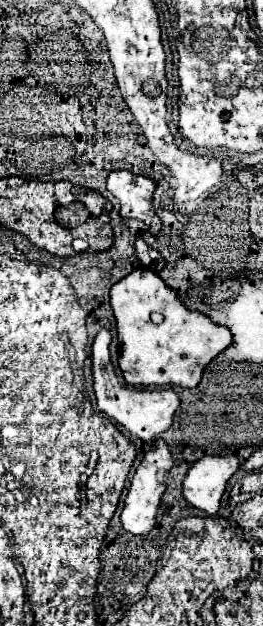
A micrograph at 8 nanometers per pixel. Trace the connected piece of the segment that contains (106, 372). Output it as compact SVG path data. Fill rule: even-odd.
M105 328L99 330L99 334L95 336L95 342L93 342L93 350L91 350L93 388L95 388L95 396L97 396L97 406L105 416L109 416L111 420L125 426L133 436L151 444L159 438L159 434L163 434L165 430L171 428L175 410L179 408L179 396L171 388L135 390L135 388L119 384L111 358L109 358L109 344L111 344L111 332Z

